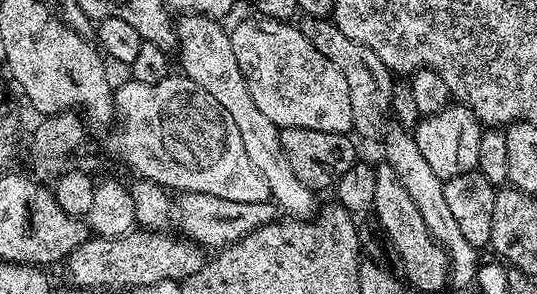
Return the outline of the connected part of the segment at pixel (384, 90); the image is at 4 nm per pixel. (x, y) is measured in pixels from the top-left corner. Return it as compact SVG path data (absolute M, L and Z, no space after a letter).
M304 18L299 21L300 33L322 54L322 58L330 58L338 70L342 70L342 78L346 78L346 86L350 90L350 114L352 127L357 137L365 136L372 140L383 137L390 124L391 88L394 73L370 50L370 46L362 46L362 42L354 42L354 38L346 38L342 30L328 18Z

